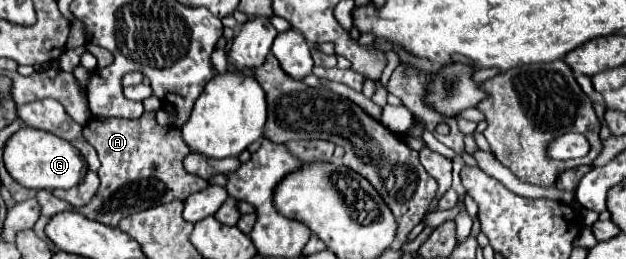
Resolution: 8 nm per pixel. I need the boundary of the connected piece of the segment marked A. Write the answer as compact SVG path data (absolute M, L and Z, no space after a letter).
M145 111L139 119L103 119L93 117L83 127L83 137L95 147L101 169L101 187L87 207L75 209L67 201L59 201L47 189L37 191L41 215L53 217L59 211L79 211L87 219L115 227L123 217L171 203L175 199L185 201L189 195L205 189L209 183L183 169L183 159L189 153L181 139L179 127L161 127L155 119L155 111Z

